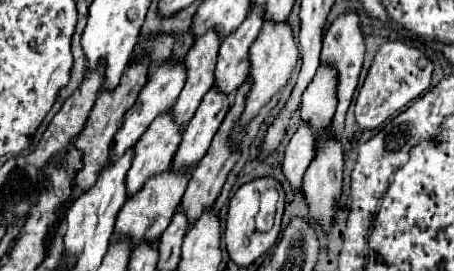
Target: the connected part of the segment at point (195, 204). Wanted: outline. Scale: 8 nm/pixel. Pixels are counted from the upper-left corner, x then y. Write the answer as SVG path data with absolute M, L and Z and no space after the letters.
M246 80L246 82L242 84L242 88L238 88L236 100L234 100L230 112L226 114L226 118L222 120L222 124L220 124L220 128L218 128L218 132L216 132L212 144L210 144L208 154L198 162L198 166L194 168L192 178L190 178L190 182L188 182L188 186L186 186L186 192L184 192L184 196L182 196L182 202L180 202L180 206L178 206L178 210L188 216L188 224L190 224L190 226L196 224L196 220L198 220L198 218L214 204L214 200L220 196L220 190L222 190L222 186L224 186L224 182L226 182L226 176L228 176L228 172L232 170L232 166L236 164L236 160L238 160L238 156L240 156L236 146L228 146L228 134L230 134L230 130L232 130L232 126L234 126L234 120L238 120L238 116L242 114L244 96L246 96L248 88L250 88L250 80Z

